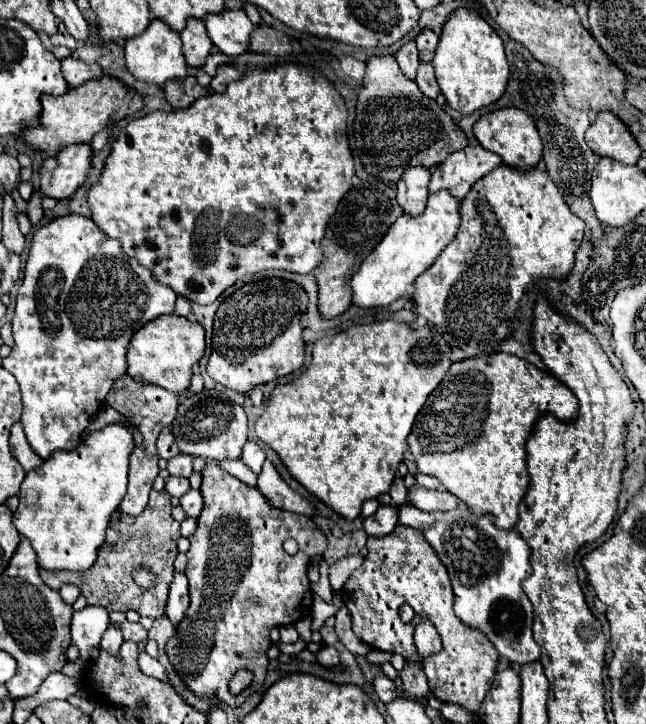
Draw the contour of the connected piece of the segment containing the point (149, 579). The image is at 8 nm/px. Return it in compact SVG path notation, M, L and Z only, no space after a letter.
M138 569L134 573L134 581L142 587L142 589L150 589L152 583L154 583L154 575L148 571L148 569Z

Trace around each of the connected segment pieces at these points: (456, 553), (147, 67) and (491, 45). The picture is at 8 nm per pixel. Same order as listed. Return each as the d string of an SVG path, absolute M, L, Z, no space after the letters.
M402 505L398 523L420 529L434 547L448 569L456 595L454 611L462 623L480 629L512 665L528 665L540 659L540 647L532 639L532 603L520 587L522 579L530 575L530 547L516 531L496 529L488 515L476 517L466 507L424 513Z
M154 19L142 35L138 35L134 39L128 39L126 45L124 45L124 51L126 51L126 67L128 67L128 71L140 81L154 83L154 85L162 87L170 79L184 79L188 75L188 65L186 65L184 55L182 55L180 35L174 33L160 19Z
M464 7L452 13L452 17L446 21L432 65L440 93L446 97L448 105L462 115L470 115L480 107L496 103L504 95L510 77L502 39L480 15Z

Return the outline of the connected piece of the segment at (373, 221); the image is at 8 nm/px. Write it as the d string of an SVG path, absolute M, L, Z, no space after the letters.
M358 181L338 203L334 217L330 219L324 239L322 251L324 259L316 267L314 277L318 283L318 313L322 319L332 319L342 315L350 307L352 289L350 277L362 265L366 255L382 241L390 225L402 215L396 203L396 191L386 181Z

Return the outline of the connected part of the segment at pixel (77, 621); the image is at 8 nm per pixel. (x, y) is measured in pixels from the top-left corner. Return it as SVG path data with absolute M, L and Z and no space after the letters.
M88 605L72 617L72 643L80 649L82 659L92 661L100 653L102 633L108 629L110 617L104 607Z

